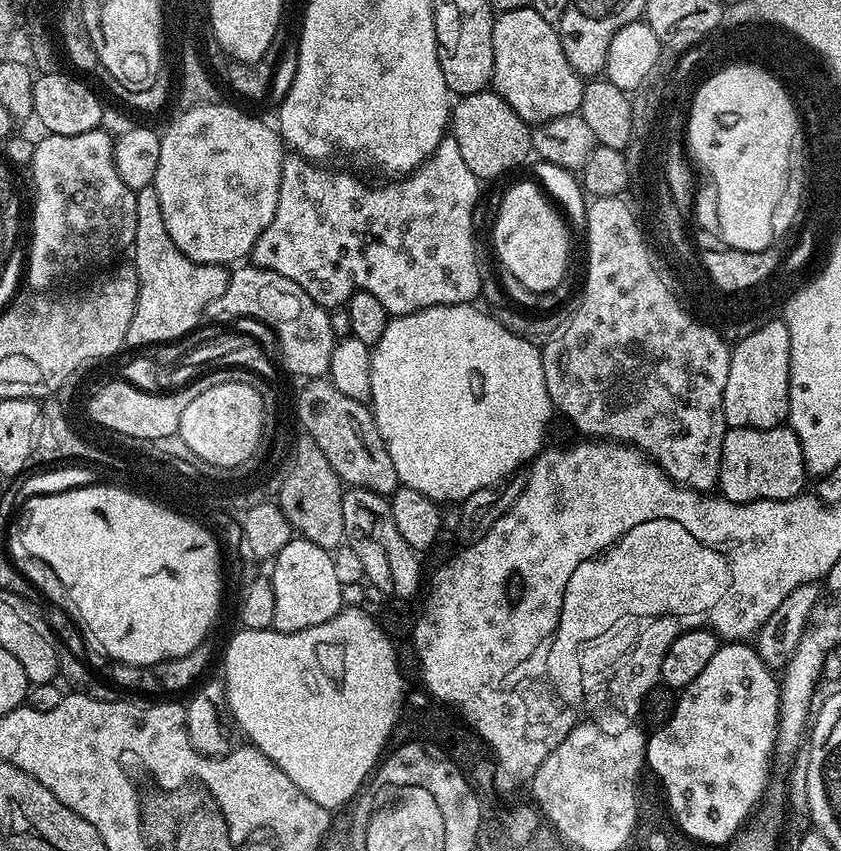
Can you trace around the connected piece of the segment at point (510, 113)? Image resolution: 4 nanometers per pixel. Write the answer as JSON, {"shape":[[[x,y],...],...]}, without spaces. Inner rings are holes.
{"shape":[[[494,90],[459,97],[451,105],[450,135],[458,142],[466,166],[481,182],[518,167],[532,152],[530,125]]]}

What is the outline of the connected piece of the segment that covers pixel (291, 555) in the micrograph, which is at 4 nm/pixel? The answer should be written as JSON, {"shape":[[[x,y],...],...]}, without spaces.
{"shape":[[[293,538],[289,544],[282,546],[280,553],[271,561],[270,579],[274,590],[274,618],[272,628],[278,632],[297,632],[310,626],[318,626],[322,622],[330,622],[345,607],[344,592],[340,589],[340,572],[332,561],[333,553],[322,546],[314,546],[314,542]]]}

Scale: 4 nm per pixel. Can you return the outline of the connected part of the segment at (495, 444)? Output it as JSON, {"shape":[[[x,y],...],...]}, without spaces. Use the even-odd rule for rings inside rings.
{"shape":[[[475,303],[439,304],[405,316],[392,316],[386,328],[382,330],[378,342],[371,345],[370,411],[382,434],[382,442],[386,442],[390,462],[394,462],[394,470],[403,487],[418,490],[437,502],[445,502],[444,500],[462,502],[470,494],[474,494],[474,490],[493,487],[520,470],[520,467],[523,469],[525,465],[535,460],[545,447],[544,431],[547,430],[552,416],[554,417],[552,399],[546,390],[546,374],[542,370],[541,349],[535,344],[526,342],[526,338],[518,338],[518,334],[510,334],[510,330],[506,330],[506,326],[502,326],[495,315],[487,316],[476,307]]]}

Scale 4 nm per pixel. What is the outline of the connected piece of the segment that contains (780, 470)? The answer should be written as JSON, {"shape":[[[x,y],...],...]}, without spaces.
{"shape":[[[791,427],[728,428],[720,455],[719,495],[730,502],[789,500],[805,491],[806,469],[802,446]]]}

